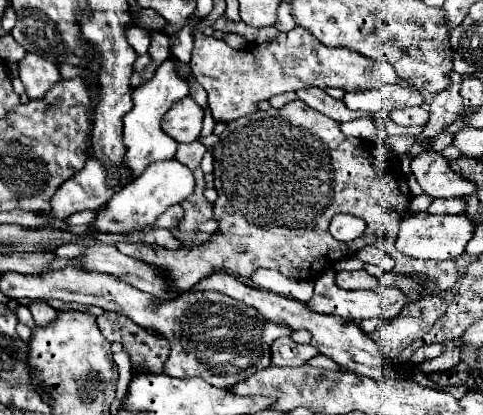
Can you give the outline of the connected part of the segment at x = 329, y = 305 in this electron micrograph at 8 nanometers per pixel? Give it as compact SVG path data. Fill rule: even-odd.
M327 271L323 275L319 275L319 279L315 281L315 293L311 297L311 301L307 303L311 309L315 309L317 313L325 313L325 315L339 315L347 321L363 321L363 319L393 319L399 315L399 311L403 309L403 305L407 303L407 297L397 289L397 287L389 287L389 285L379 285L377 289L371 291L343 291L335 285L335 271Z

